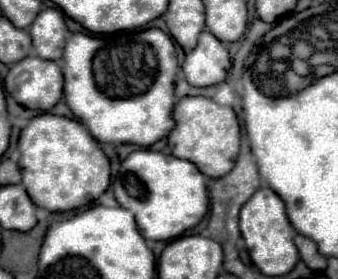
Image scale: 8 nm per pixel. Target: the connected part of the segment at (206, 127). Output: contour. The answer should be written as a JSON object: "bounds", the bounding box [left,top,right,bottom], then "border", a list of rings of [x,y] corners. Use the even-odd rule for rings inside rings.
{"bounds":[168,97,240,177],"border":[[[182,97],[172,111],[174,129],[168,133],[168,149],[178,159],[194,163],[206,177],[224,177],[236,163],[240,149],[240,125],[230,107],[218,105],[208,97]]]}

